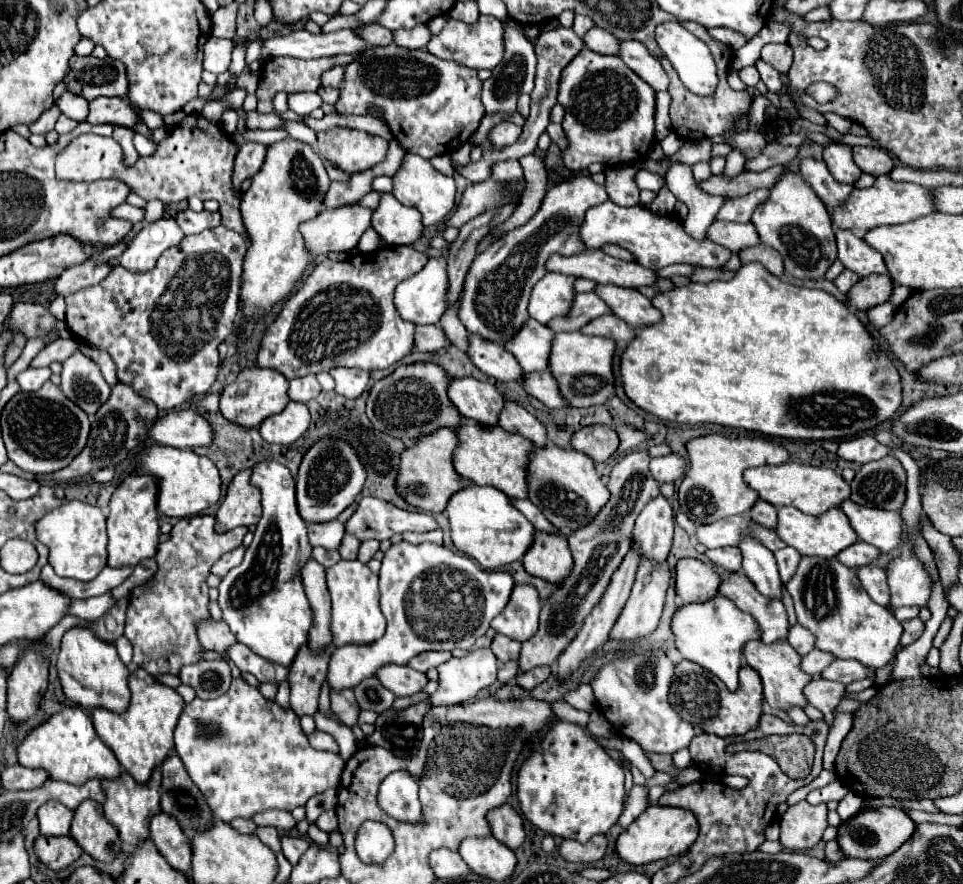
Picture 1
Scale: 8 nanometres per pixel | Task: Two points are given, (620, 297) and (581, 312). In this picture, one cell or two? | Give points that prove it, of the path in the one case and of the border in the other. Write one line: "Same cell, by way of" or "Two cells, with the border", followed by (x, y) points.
Two cells, with the border (595, 291), (597, 294), (599, 294), (599, 296), (601, 296), (601, 298), (605, 299), (606, 305), (610, 306), (612, 313)

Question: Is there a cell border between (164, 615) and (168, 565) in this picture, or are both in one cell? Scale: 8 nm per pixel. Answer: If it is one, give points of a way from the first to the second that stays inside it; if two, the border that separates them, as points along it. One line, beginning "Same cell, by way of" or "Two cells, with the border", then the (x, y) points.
Same cell, by way of (164, 589)

